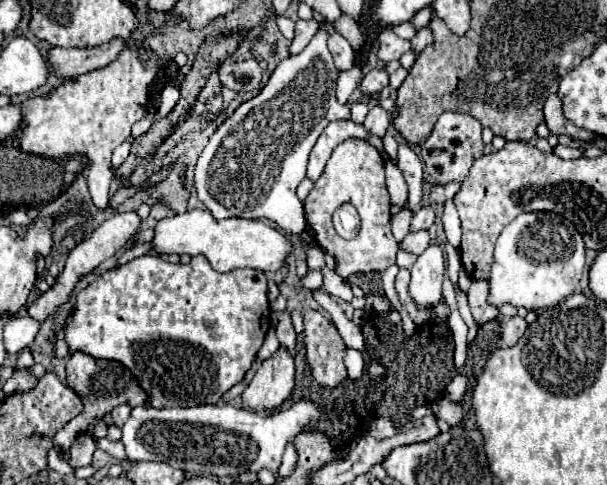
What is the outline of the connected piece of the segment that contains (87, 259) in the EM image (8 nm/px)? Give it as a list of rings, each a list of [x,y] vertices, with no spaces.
[[[135,210],[121,212],[121,214],[115,214],[115,216],[107,218],[107,220],[103,220],[83,242],[79,242],[79,244],[71,250],[71,254],[67,256],[67,264],[65,264],[65,268],[63,268],[63,274],[57,278],[57,284],[53,284],[53,286],[49,288],[49,292],[41,294],[41,298],[39,298],[33,306],[29,306],[29,316],[33,316],[33,318],[39,320],[39,322],[43,322],[45,318],[49,318],[63,302],[67,302],[67,298],[69,298],[73,286],[77,284],[77,280],[79,280],[81,276],[89,274],[91,270],[95,270],[95,268],[97,268],[101,262],[105,262],[107,258],[111,258],[121,246],[125,246],[125,242],[139,230],[139,224],[141,224],[141,218],[139,218],[139,214],[137,214]]]

